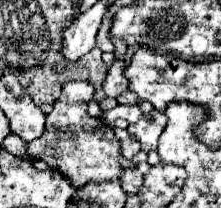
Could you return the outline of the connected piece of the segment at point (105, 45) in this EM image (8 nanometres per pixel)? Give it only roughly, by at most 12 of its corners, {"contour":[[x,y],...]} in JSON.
{"contour":[[103,19],[99,29],[97,47],[101,51],[113,51],[109,41],[109,19]]}

